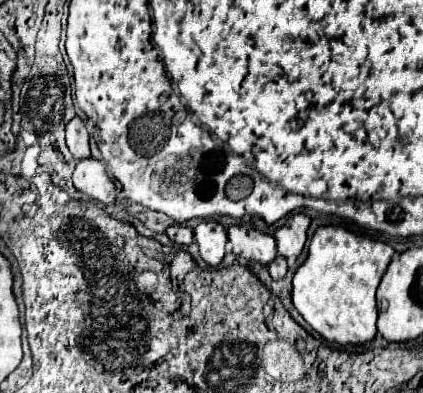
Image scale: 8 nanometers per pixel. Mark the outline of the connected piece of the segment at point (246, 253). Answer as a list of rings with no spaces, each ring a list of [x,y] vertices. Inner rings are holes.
[[[233,224],[229,230],[229,242],[237,256],[245,260],[255,260],[261,264],[269,264],[277,256],[275,238],[271,234],[257,232],[253,224]]]

